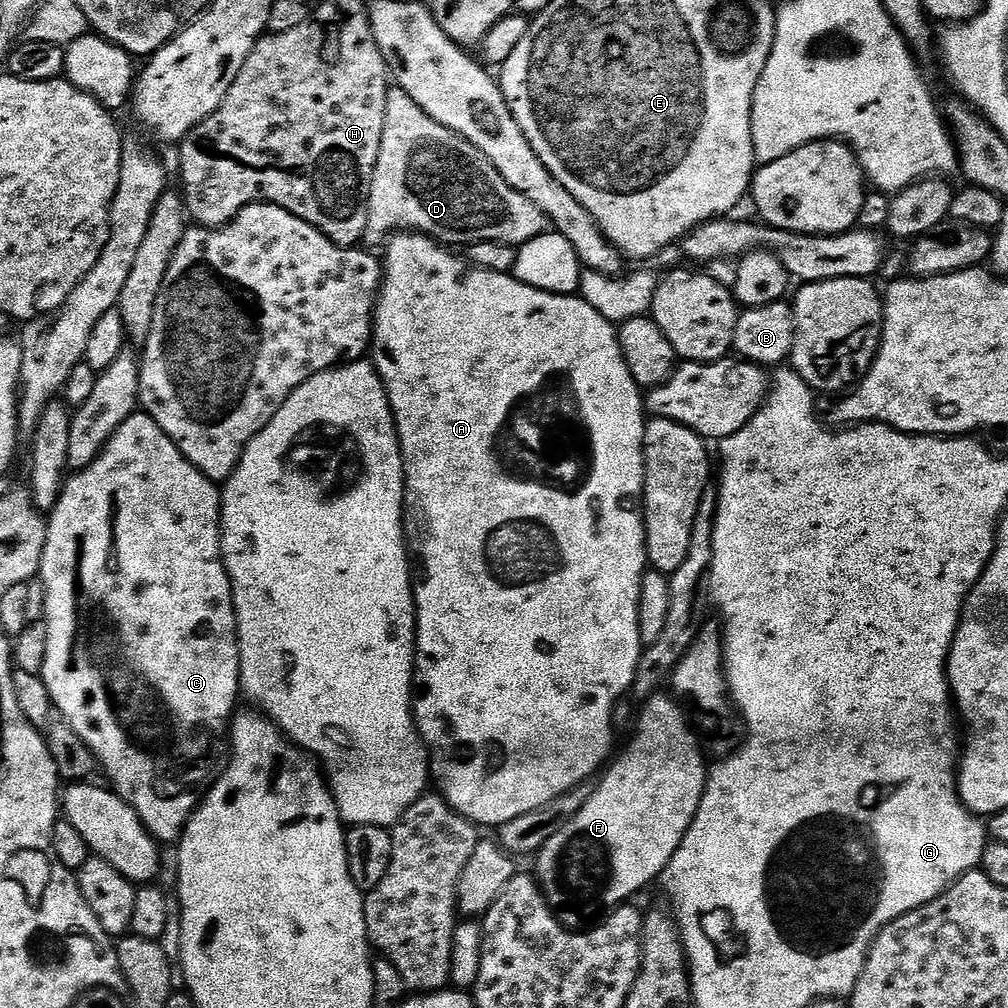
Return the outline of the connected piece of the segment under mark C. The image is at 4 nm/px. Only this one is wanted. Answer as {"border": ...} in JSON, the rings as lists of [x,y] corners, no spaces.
{"border":[[[138,410],[126,418],[126,422],[122,422],[120,429],[104,447],[104,453],[89,468],[67,477],[57,504],[47,517],[48,537],[38,573],[38,579],[46,590],[46,614],[42,621],[46,626],[46,662],[42,664],[39,677],[50,694],[52,707],[58,716],[60,712],[59,719],[84,743],[99,771],[101,768],[108,775],[107,783],[111,791],[134,809],[149,835],[164,846],[171,840],[172,843],[179,841],[180,833],[202,799],[202,789],[213,779],[212,767],[216,764],[220,743],[223,740],[225,743],[230,721],[237,711],[236,696],[238,700],[242,692],[232,580],[220,554],[221,507],[222,492],[217,481],[199,472],[180,453],[178,446],[170,442],[158,422],[154,422],[147,412]]]}

